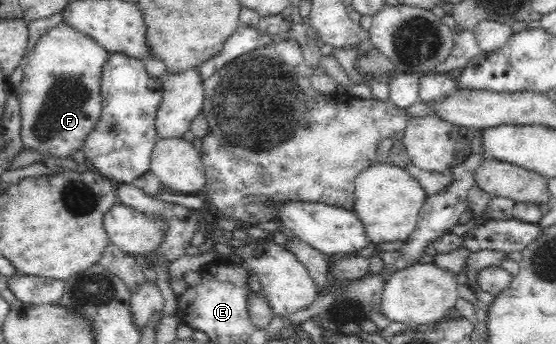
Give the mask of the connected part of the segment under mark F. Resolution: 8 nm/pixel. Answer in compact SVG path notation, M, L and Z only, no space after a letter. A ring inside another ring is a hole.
M60 22L45 32L27 57L20 85L20 137L22 149L37 150L55 158L69 158L73 152L83 150L85 138L93 132L102 112L102 68L110 53L95 40L75 28Z

